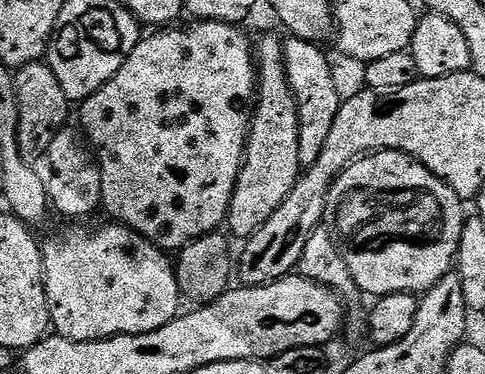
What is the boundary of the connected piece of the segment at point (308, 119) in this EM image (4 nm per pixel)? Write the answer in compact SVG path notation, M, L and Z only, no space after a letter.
M293 37L285 40L282 52L286 66L286 80L296 97L298 106L298 128L300 129L300 161L303 168L316 165L316 157L324 150L324 140L336 121L336 113L342 107L344 95L338 92L334 71L326 60L318 43L309 43Z

